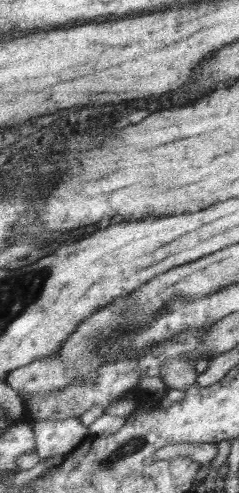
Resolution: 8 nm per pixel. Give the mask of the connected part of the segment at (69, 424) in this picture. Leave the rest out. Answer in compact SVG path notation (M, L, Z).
M80 417L70 419L50 419L50 421L30 421L36 434L36 449L40 461L50 461L50 466L40 475L51 475L54 469L62 465L62 461L90 436L88 427L82 425Z

